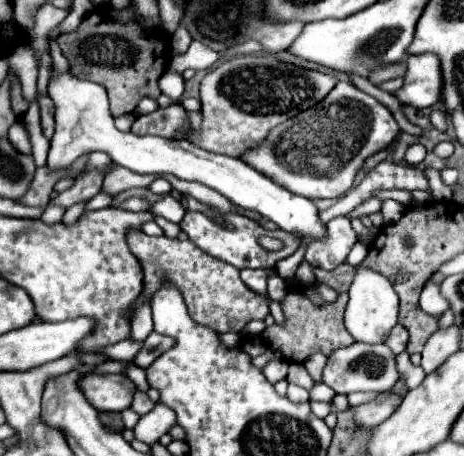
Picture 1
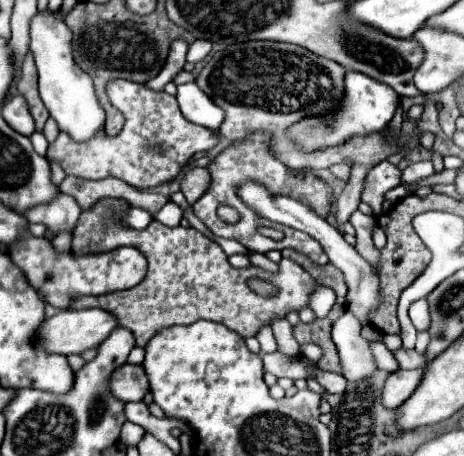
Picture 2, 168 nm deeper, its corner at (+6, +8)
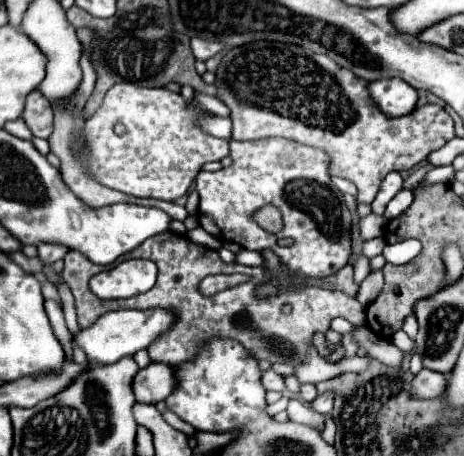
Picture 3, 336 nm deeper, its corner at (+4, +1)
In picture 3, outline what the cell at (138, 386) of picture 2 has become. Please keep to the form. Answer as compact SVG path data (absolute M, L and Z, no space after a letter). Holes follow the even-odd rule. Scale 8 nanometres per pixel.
M150 363L146 369L140 369L134 377L136 401L158 403L166 399L176 389L174 367L166 363Z

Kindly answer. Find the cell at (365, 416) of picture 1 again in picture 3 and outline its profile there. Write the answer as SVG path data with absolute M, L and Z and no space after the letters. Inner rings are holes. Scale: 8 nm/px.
M422 369L412 381L412 393L420 399L430 399L442 395L446 389L446 375L430 369Z

